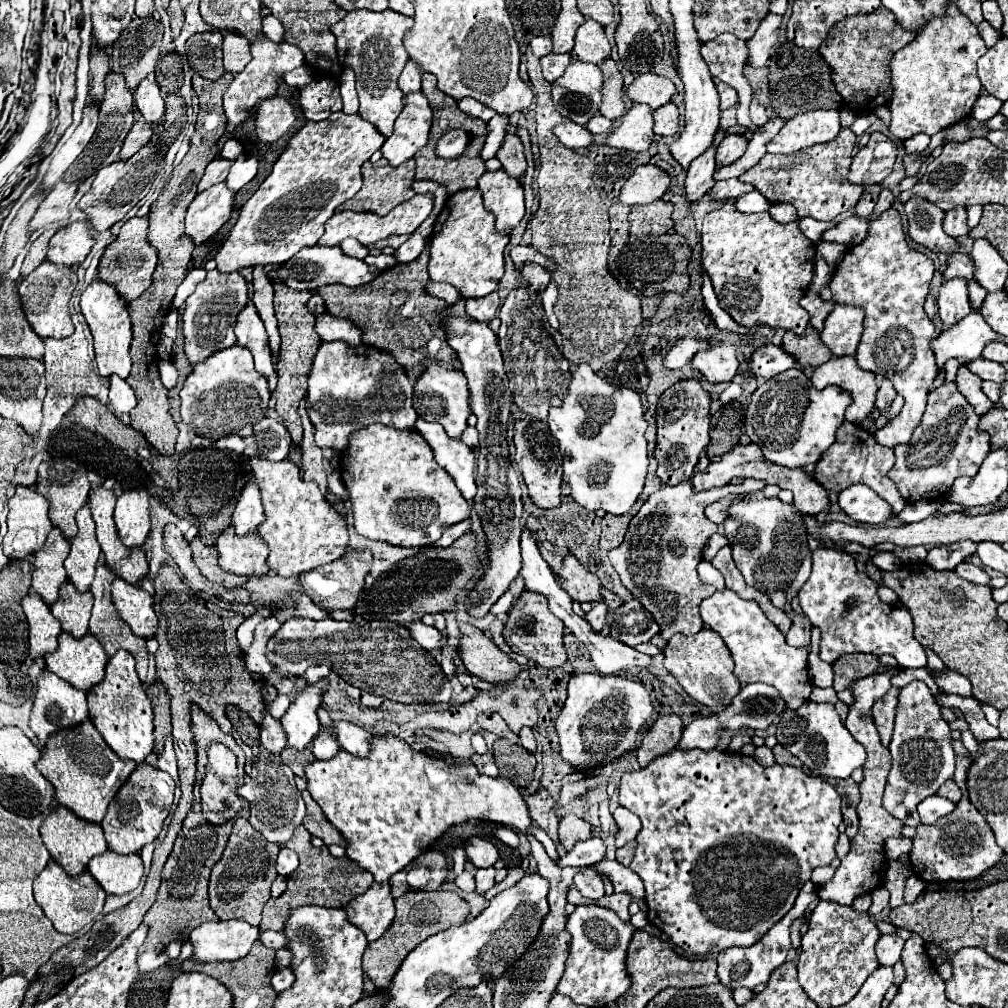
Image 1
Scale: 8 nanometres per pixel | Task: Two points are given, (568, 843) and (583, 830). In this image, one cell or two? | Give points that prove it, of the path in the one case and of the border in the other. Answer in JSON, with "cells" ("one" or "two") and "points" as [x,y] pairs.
{"cells":"one","points":[[573,833]]}

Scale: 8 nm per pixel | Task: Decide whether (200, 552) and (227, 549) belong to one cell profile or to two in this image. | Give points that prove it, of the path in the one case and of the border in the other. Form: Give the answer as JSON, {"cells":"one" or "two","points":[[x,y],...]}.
{"cells":"two","points":[[215,546],[218,551],[219,565],[220,568],[222,568],[222,570],[225,570],[226,572],[231,572],[235,575],[247,576],[249,579]]}

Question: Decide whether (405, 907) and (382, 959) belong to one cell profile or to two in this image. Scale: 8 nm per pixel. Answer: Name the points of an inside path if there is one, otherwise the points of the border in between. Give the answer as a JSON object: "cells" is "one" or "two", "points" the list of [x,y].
{"cells":"one","points":[[393,932]]}

